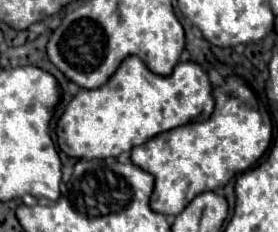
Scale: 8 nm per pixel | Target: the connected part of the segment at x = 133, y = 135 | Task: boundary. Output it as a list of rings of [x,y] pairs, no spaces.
[[[128,56],[114,72],[114,78],[110,78],[104,86],[94,90],[80,88],[76,92],[76,96],[68,102],[56,124],[56,142],[62,152],[74,158],[108,158],[108,156],[116,158],[120,152],[130,152],[134,146],[144,144],[146,140],[150,140],[160,132],[172,130],[192,120],[208,120],[208,116],[212,114],[210,90],[212,88],[208,76],[196,62],[180,62],[176,64],[170,76],[158,76],[150,72],[138,56]]]

